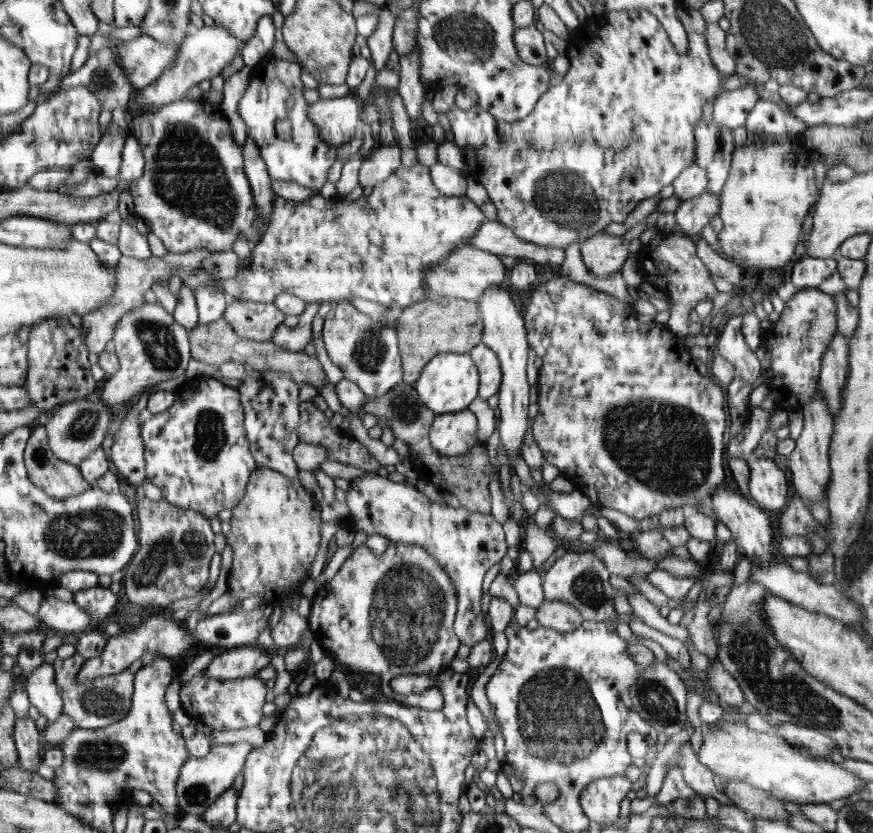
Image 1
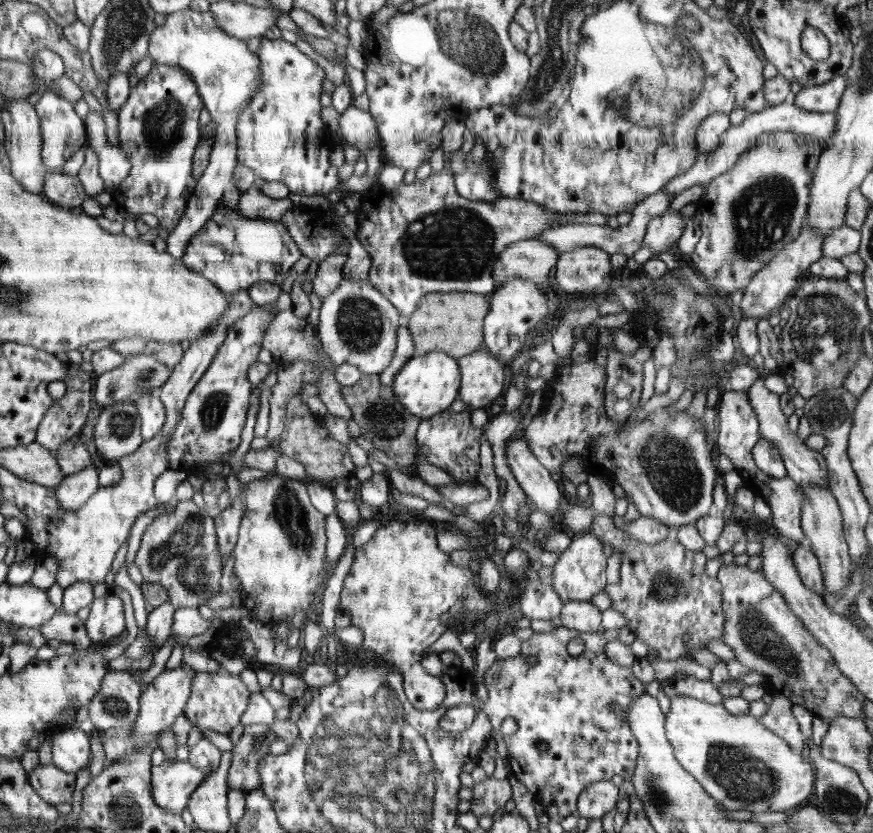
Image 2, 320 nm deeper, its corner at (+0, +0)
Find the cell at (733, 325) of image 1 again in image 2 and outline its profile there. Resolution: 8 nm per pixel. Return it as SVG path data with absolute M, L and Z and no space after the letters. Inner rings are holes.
M759 380L750 386L746 393L759 420L760 439L770 440L774 446L778 447L782 460L787 468L787 476L801 487L823 486L823 488L829 488L827 462L824 455L819 451L808 448L797 434L792 433L788 429L787 417L782 413L782 409L780 409L780 395L768 390L766 385Z

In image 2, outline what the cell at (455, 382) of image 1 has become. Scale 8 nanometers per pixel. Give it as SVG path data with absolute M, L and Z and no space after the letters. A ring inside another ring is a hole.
M433 351L428 354L414 355L402 370L394 376L392 391L399 403L414 416L427 419L438 415L458 398L462 387L463 374L460 373L459 359L450 356L448 353Z

